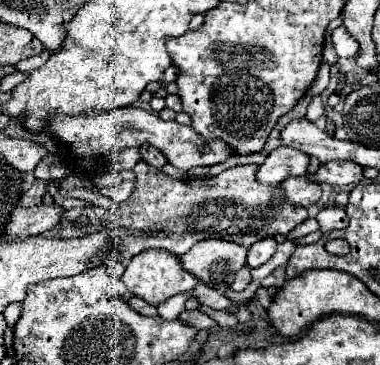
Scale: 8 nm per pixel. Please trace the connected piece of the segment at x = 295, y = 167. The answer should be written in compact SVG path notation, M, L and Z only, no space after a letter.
M290 146L274 148L266 162L258 168L258 182L278 186L290 176L304 176L310 164L310 156L302 150L294 150Z

